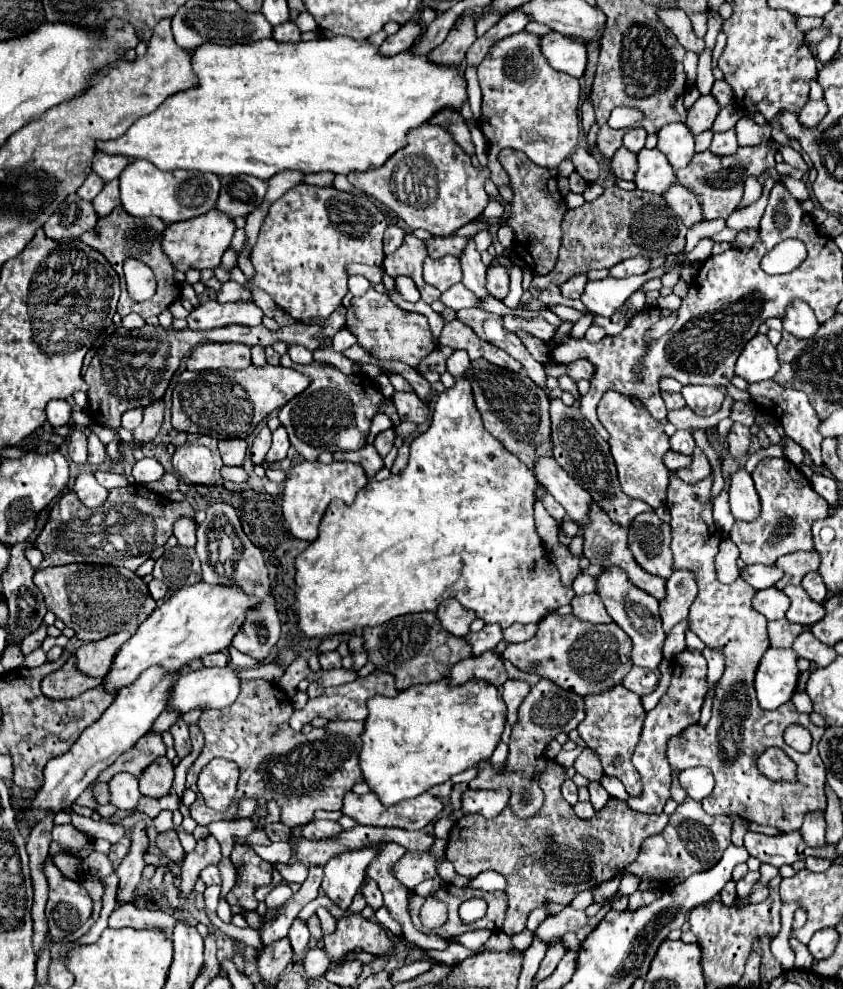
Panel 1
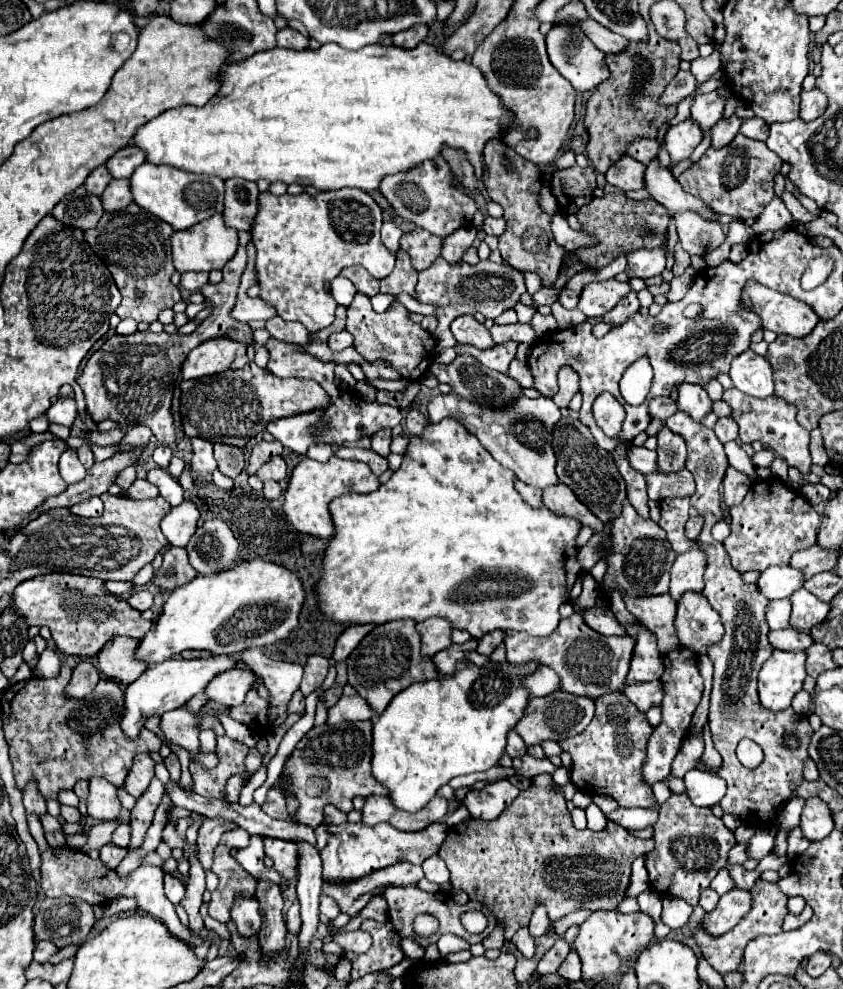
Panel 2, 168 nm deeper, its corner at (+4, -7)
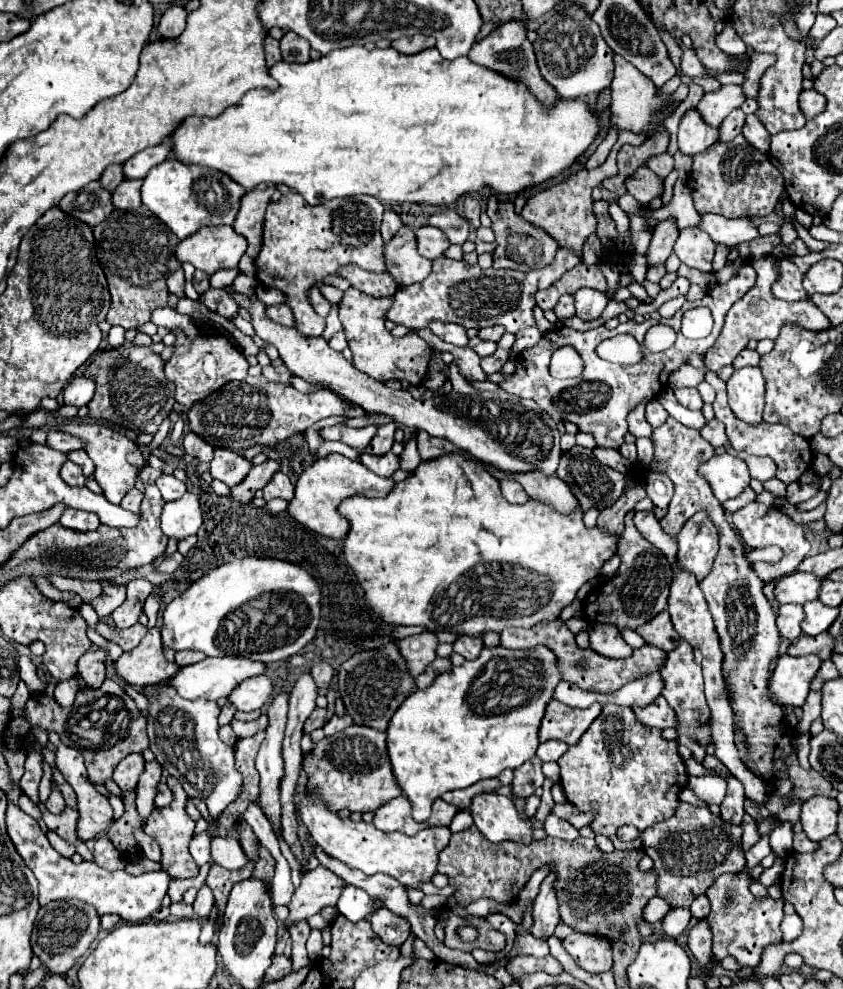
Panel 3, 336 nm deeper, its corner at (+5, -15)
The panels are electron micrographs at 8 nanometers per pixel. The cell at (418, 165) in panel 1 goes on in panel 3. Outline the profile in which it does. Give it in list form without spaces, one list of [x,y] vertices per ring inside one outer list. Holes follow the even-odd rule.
[[[456,210],[434,212],[434,214],[428,216],[428,224],[444,230],[446,236],[450,238],[450,242],[458,244],[458,246],[462,246],[468,240],[468,234],[470,234],[468,220],[464,216],[460,216]]]

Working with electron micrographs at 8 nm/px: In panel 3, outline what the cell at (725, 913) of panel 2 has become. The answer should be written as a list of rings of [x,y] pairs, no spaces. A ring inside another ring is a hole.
[[[706,918],[700,920],[700,922],[690,930],[688,948],[690,948],[690,952],[694,954],[694,958],[696,958],[700,964],[710,962],[710,956],[712,956],[712,930],[710,930],[710,922],[708,922]]]

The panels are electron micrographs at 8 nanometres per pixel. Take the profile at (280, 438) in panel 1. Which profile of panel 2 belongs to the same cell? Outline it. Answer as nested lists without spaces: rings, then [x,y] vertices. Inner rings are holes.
[[[275,456],[275,458],[271,458],[267,464],[263,464],[259,468],[257,476],[263,482],[267,482],[267,480],[277,480],[277,482],[285,480],[287,478],[287,464],[285,464],[285,460],[281,456]]]

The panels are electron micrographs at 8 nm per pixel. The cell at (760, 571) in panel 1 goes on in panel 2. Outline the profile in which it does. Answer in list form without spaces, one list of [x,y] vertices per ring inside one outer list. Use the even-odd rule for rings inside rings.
[[[775,566],[767,568],[761,574],[757,586],[769,600],[775,600],[775,598],[789,598],[791,592],[797,592],[803,586],[803,582],[805,582],[803,572],[799,572],[797,568]]]

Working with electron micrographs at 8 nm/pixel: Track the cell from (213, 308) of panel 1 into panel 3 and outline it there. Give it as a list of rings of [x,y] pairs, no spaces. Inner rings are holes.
[[[284,304],[266,306],[266,318],[270,318],[272,322],[278,322],[278,324],[284,324],[284,326],[292,326],[294,324],[294,316],[292,316],[290,308],[286,308]]]

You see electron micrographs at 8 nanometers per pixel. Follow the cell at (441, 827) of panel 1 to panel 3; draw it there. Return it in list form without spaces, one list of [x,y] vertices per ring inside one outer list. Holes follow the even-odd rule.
[[[552,700],[546,706],[546,714],[540,724],[540,742],[556,738],[566,744],[576,744],[580,736],[590,728],[590,724],[596,720],[600,710],[600,704],[592,704],[586,710],[576,710]]]

